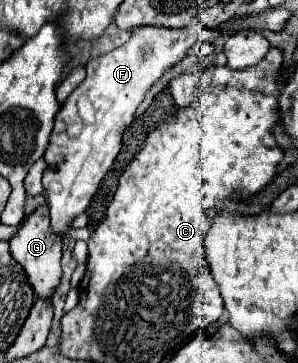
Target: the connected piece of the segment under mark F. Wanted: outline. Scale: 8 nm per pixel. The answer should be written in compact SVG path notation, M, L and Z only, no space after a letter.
M198 19L184 29L140 27L132 33L126 45L86 63L86 79L60 107L48 149L44 153L48 167L44 171L42 185L48 197L52 229L58 237L66 237L72 219L84 213L96 195L100 181L120 153L122 133L132 123L134 111L144 93L166 69L178 63L192 45L212 41L216 35L218 29L208 29Z

